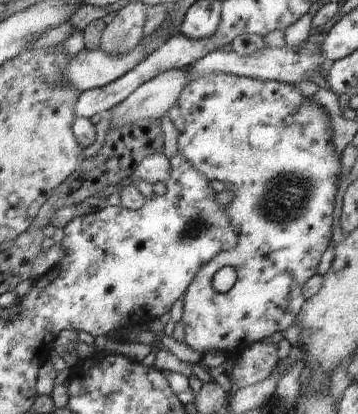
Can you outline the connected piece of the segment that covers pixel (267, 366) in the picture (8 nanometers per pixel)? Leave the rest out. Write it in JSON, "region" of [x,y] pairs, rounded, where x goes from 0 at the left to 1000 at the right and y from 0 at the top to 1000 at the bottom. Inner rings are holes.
{"region":[[[709,826],[687,836],[659,879],[637,894],[651,920],[679,937],[737,920],[760,901],[779,860],[774,831]]]}

